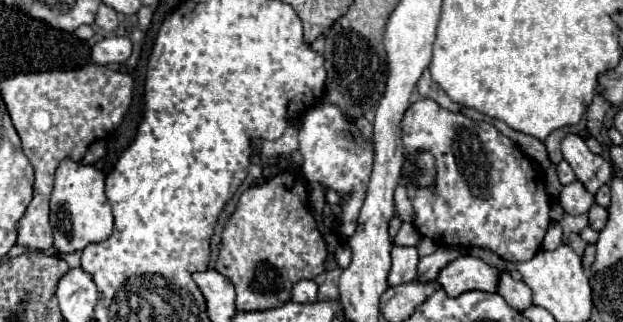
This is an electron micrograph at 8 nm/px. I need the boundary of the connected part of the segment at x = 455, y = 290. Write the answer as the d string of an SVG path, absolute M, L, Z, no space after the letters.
M462 255L440 271L438 283L442 283L442 289L450 297L458 297L466 291L496 293L502 273L504 273L502 269L488 265L478 257Z

